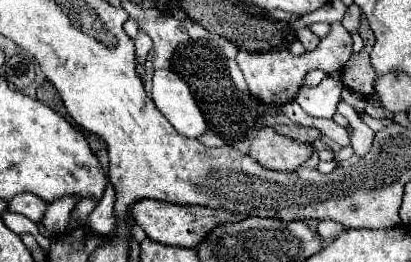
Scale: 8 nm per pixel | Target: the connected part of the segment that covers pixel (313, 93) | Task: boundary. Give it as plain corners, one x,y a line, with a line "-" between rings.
331,78
321,80
317,86
303,86
297,94
297,104
309,114
317,118
333,118
337,102
341,98
341,82
335,82

